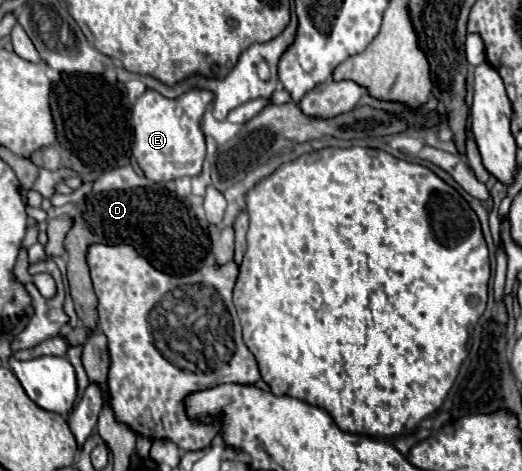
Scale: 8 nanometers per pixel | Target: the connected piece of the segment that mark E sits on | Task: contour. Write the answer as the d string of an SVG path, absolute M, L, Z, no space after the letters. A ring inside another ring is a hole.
M146 89L142 97L134 103L134 147L132 155L154 183L174 181L180 177L196 177L202 173L202 163L206 157L206 141L202 131L202 115L212 105L212 91L190 89L176 99L166 99L154 89Z

